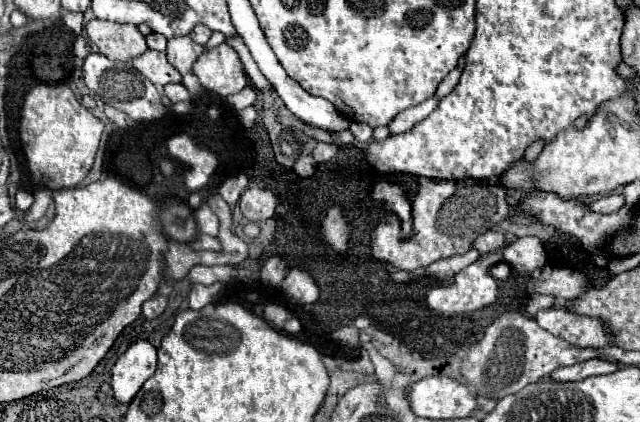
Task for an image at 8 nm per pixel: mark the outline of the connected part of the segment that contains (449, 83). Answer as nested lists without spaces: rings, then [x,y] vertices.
[[[454,68],[442,82],[440,82],[440,86],[438,86],[438,90],[436,90],[436,98],[438,100],[442,100],[442,96],[448,96],[450,92],[452,92],[452,88],[458,84],[458,78],[460,78],[460,68]]]

